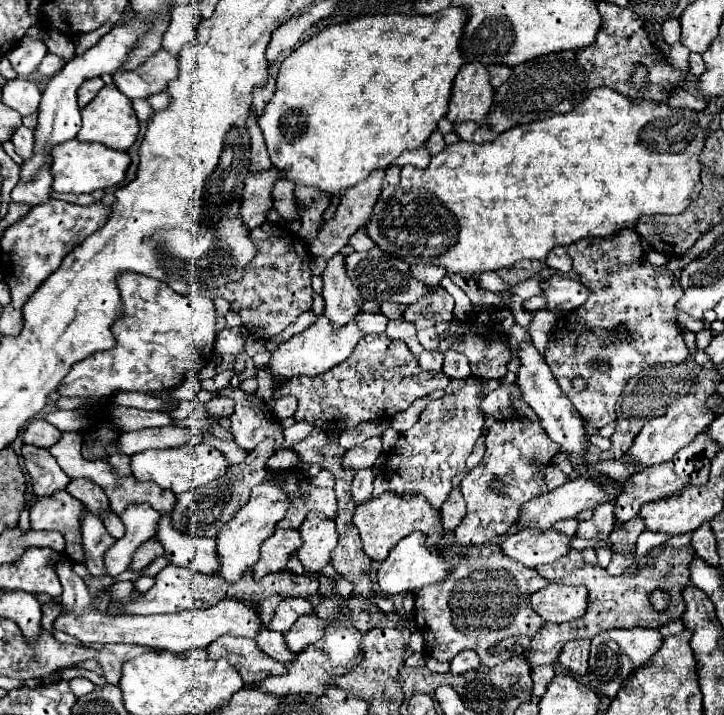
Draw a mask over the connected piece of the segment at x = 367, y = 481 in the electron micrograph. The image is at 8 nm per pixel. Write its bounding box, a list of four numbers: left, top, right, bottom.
[352,469,372,505]

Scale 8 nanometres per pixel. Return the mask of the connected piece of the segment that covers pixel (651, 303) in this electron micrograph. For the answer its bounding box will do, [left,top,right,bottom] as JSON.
[546,229,688,429]

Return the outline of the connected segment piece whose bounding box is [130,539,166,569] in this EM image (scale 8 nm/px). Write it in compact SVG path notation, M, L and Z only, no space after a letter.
M150 539L146 543L142 543L136 553L134 553L134 559L130 563L130 569L144 569L146 565L150 565L156 557L162 557L166 551L162 547L162 543L158 539Z

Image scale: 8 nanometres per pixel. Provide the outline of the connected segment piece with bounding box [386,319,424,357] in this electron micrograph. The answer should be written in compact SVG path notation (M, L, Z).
M390 319L390 321L388 321L388 327L386 327L386 335L388 335L390 339L400 339L400 341L404 341L404 343L408 345L408 349L410 349L416 357L424 351L424 347L422 347L422 345L418 343L418 339L416 339L416 329L414 329L412 323Z

